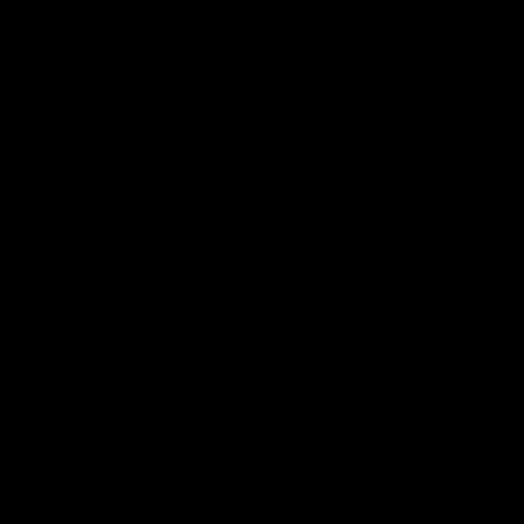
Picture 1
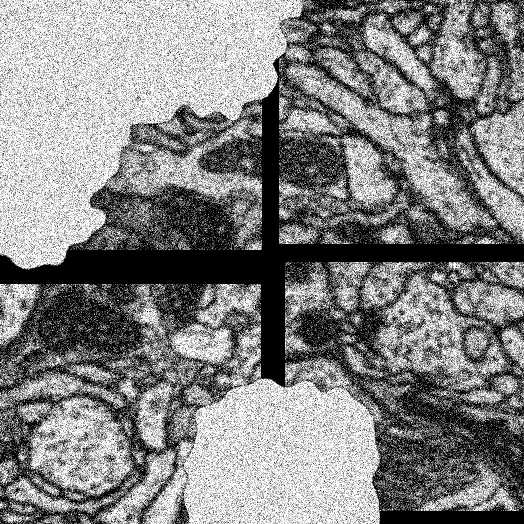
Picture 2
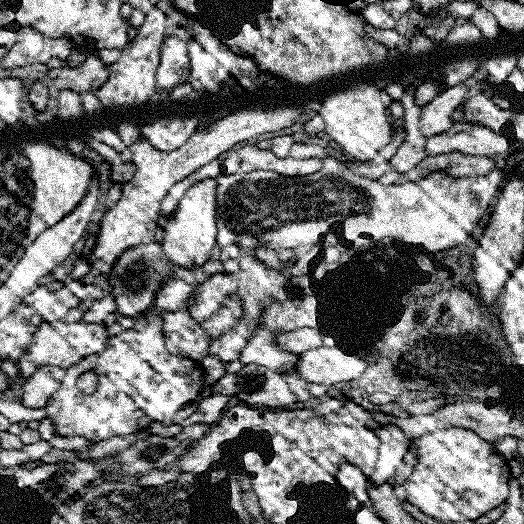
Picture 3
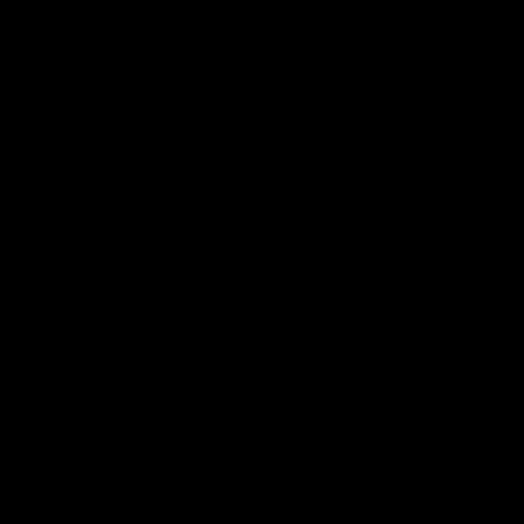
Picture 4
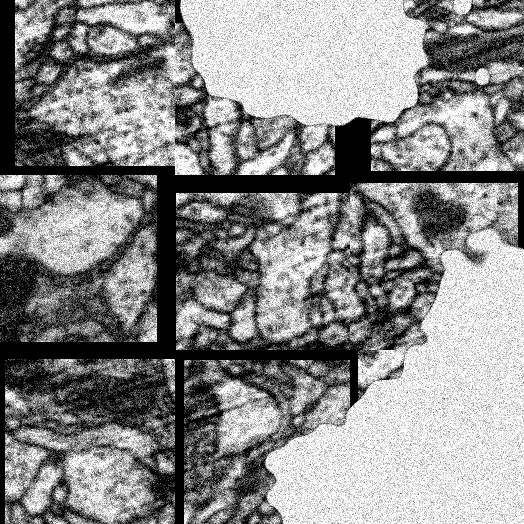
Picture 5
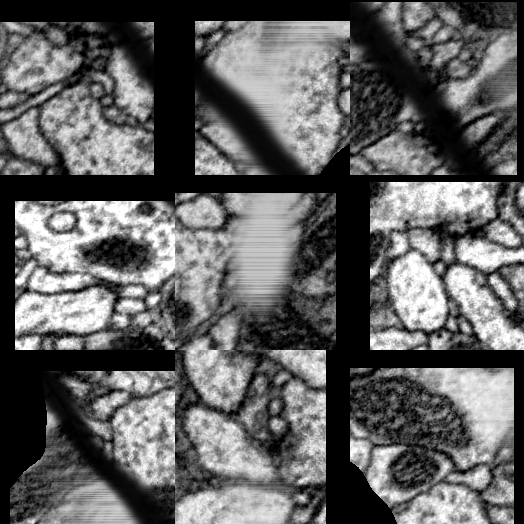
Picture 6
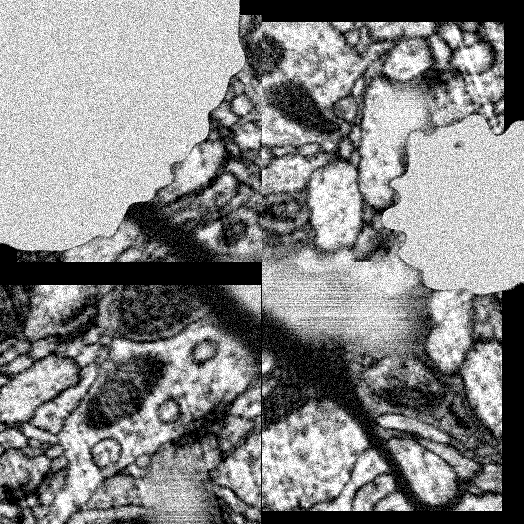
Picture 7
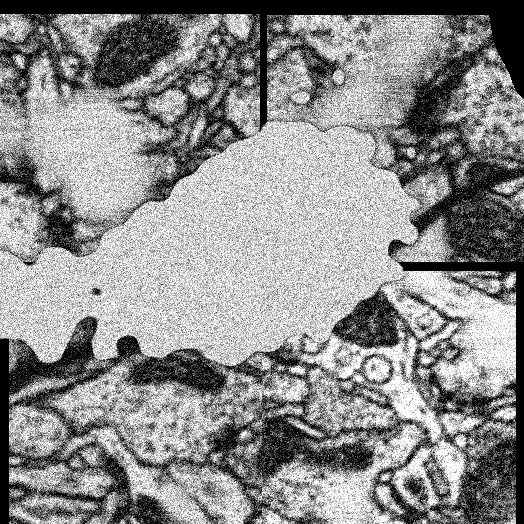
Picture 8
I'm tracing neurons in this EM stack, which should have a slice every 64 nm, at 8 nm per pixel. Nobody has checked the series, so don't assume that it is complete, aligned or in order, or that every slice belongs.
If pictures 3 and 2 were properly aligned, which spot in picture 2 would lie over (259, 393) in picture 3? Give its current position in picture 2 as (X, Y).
(305, 340)

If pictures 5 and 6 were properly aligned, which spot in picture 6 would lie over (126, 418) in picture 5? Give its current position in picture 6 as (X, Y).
(328, 214)

